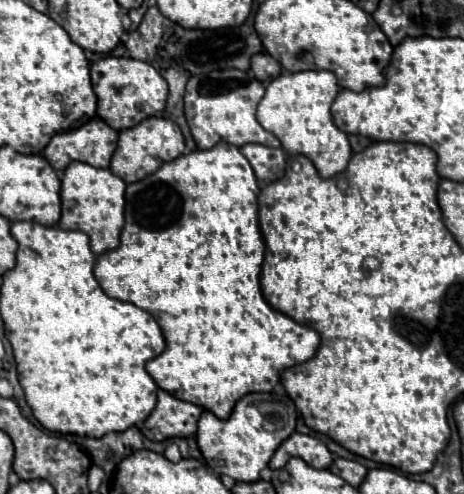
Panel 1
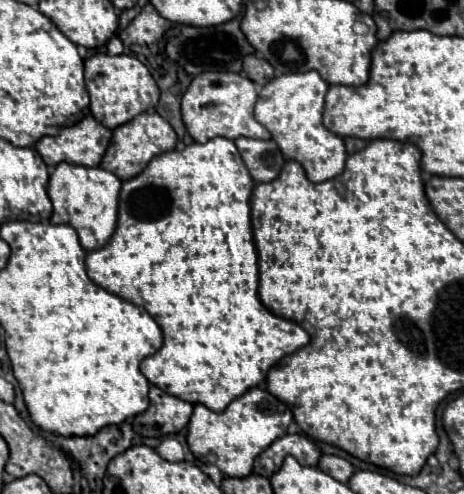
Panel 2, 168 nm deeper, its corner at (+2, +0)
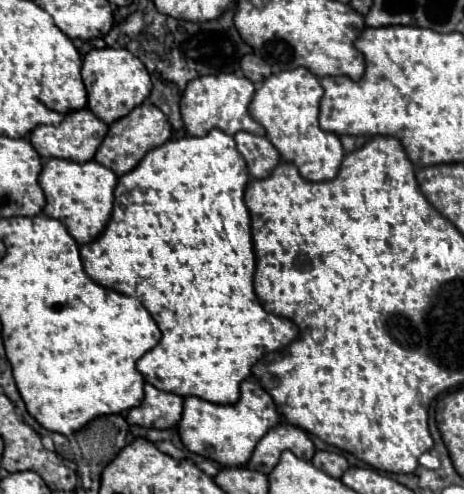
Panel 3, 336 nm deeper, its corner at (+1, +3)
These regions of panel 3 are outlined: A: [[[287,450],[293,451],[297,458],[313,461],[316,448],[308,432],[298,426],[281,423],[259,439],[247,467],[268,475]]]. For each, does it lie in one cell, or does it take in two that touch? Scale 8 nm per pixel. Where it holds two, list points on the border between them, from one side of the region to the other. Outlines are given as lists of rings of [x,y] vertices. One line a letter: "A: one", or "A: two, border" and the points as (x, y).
A: one

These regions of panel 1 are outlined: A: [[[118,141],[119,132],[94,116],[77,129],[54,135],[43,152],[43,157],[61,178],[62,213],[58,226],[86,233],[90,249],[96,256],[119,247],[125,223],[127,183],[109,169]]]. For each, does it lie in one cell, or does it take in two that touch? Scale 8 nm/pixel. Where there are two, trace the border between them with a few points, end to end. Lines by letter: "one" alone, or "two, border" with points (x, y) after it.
A: two, border (108, 168), (97, 167), (84, 161), (72, 160), (65, 167), (60, 177)

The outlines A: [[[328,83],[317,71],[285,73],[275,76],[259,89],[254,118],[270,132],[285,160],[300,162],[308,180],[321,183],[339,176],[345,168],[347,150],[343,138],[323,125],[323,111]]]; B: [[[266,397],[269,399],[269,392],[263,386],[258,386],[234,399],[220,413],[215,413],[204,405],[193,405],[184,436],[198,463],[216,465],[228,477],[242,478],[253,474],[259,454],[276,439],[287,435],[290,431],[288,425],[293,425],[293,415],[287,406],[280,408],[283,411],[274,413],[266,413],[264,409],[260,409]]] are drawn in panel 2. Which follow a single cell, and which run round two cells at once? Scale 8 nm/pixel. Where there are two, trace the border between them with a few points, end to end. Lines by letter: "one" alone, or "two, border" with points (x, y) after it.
A: one
B: one

